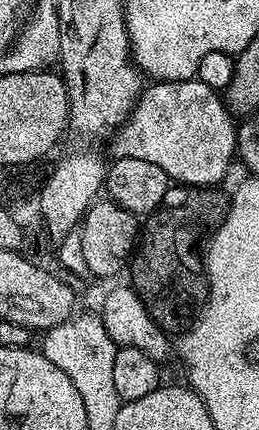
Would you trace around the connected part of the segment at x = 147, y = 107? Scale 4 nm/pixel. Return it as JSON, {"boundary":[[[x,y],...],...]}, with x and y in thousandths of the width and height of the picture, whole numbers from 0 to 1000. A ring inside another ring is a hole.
{"boundary":[[[761,186],[598,191],[537,221],[486,284],[425,323],[444,367],[575,372],[676,428],[842,435],[915,358],[915,293],[865,230]]]}

